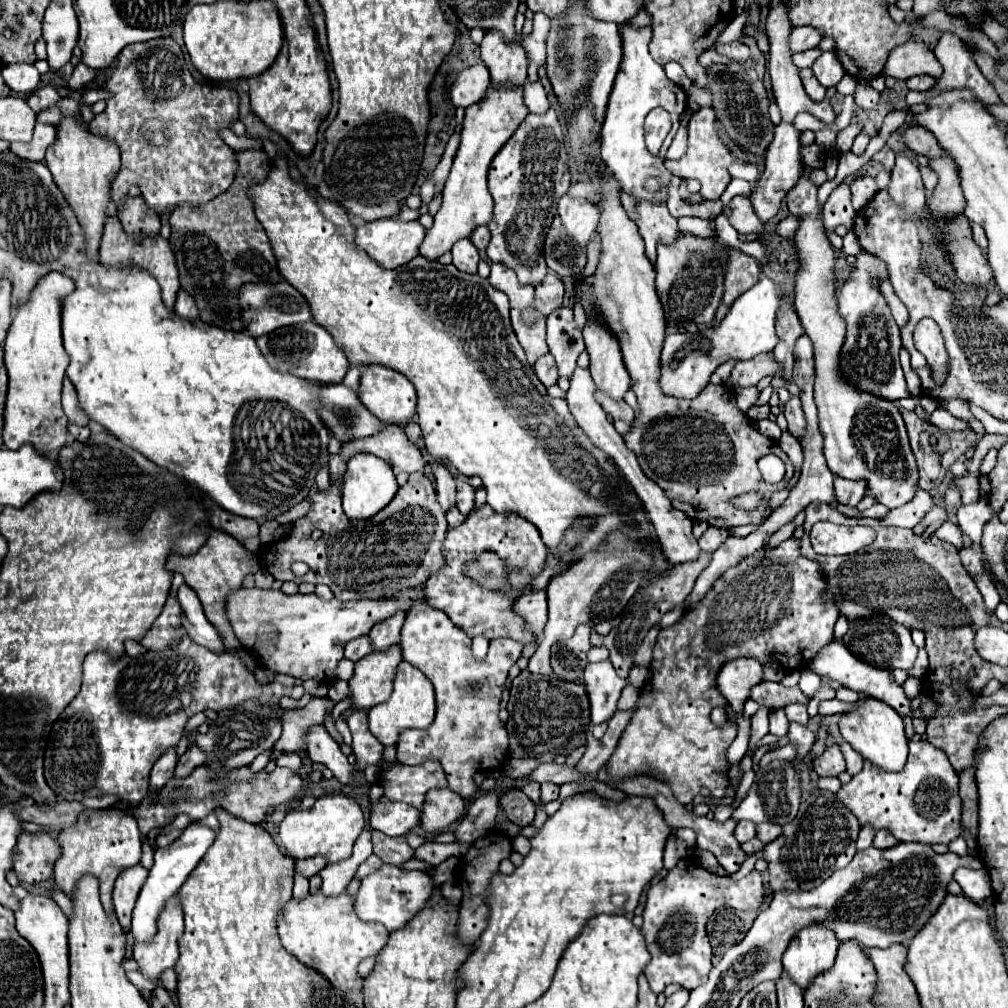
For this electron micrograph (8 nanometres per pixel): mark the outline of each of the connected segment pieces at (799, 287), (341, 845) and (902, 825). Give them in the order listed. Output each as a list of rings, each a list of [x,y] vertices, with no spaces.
[[[816,143],[802,145],[802,181],[790,189],[786,195],[788,211],[790,215],[800,219],[800,225],[794,233],[794,247],[798,253],[798,273],[796,273],[796,285],[794,285],[794,307],[800,317],[800,323],[804,327],[804,333],[812,339],[814,345],[814,399],[818,405],[818,417],[820,417],[820,431],[824,435],[824,457],[828,461],[828,467],[834,475],[850,479],[850,481],[866,481],[866,493],[876,499],[876,503],[886,505],[888,509],[896,509],[908,501],[912,501],[916,489],[918,489],[918,465],[914,461],[914,453],[910,449],[908,433],[902,421],[902,415],[898,407],[890,401],[882,401],[882,397],[870,397],[870,393],[858,393],[858,389],[850,389],[842,377],[838,377],[838,349],[842,349],[842,341],[846,339],[846,323],[842,317],[838,317],[838,297],[836,297],[836,255],[834,247],[828,241],[828,233],[822,225],[822,211],[818,205],[818,185],[810,179],[810,173],[814,169],[824,167],[824,151]]]
[[[326,793],[316,799],[316,803],[310,809],[290,811],[284,821],[280,823],[280,845],[286,855],[292,859],[306,859],[314,855],[324,855],[328,863],[348,859],[352,855],[354,841],[362,833],[366,821],[362,807],[356,799],[344,795],[344,793]]]
[[[910,741],[908,743],[910,753],[908,761],[902,771],[898,773],[886,773],[878,769],[876,765],[870,765],[870,761],[864,761],[864,767],[858,775],[852,777],[850,783],[842,785],[838,791],[838,799],[858,817],[860,825],[872,825],[878,829],[888,829],[898,841],[906,843],[944,843],[948,845],[952,839],[960,835],[960,795],[958,795],[958,773],[952,769],[946,753],[928,741]]]

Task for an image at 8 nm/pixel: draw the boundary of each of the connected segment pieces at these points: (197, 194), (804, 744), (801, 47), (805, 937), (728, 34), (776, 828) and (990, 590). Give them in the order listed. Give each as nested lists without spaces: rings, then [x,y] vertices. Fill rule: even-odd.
[[[172,37],[128,45],[116,57],[116,63],[110,71],[110,79],[104,89],[110,91],[114,97],[108,101],[106,109],[100,115],[94,115],[94,119],[88,123],[88,129],[94,135],[114,139],[116,145],[120,147],[122,167],[112,185],[112,195],[116,195],[114,197],[116,201],[122,195],[126,195],[130,185],[136,185],[140,187],[148,207],[154,209],[158,215],[162,215],[166,209],[176,209],[184,201],[192,203],[194,207],[200,207],[230,187],[236,175],[238,161],[234,151],[220,139],[218,131],[230,127],[230,123],[238,119],[238,93],[222,85],[212,87],[198,83],[184,63],[180,45]],[[148,119],[166,119],[168,145],[154,147],[148,143],[148,139],[142,133],[142,125]]]
[[[790,723],[788,737],[790,737],[790,743],[796,745],[796,749],[798,749],[796,759],[802,759],[812,749],[812,745],[816,741],[816,735],[808,727],[802,727],[798,723]]]
[[[794,27],[792,35],[790,35],[790,49],[794,53],[798,51],[806,51],[816,47],[816,43],[822,41],[822,35],[818,35],[818,29],[814,27]]]
[[[824,925],[804,927],[794,935],[782,957],[784,969],[794,983],[806,989],[818,973],[834,965],[838,945],[840,941],[832,929],[824,929]]]
[[[745,8],[744,12],[738,16],[736,16],[728,27],[718,36],[716,41],[714,42],[714,46],[717,43],[729,43],[732,41],[738,41],[738,39],[743,35],[743,27],[748,19],[748,10]]]
[[[760,823],[758,827],[756,827],[756,837],[762,841],[762,843],[770,843],[770,841],[774,841],[776,837],[780,837],[782,835],[782,827],[780,825],[776,825],[776,823]]]
[[[984,567],[984,571],[980,575],[974,577],[978,589],[982,591],[982,597],[984,597],[984,603],[988,607],[988,611],[994,611],[996,605],[1000,603],[1000,595],[998,595],[998,589],[996,589],[996,583],[994,583],[994,577],[990,573],[988,567]]]

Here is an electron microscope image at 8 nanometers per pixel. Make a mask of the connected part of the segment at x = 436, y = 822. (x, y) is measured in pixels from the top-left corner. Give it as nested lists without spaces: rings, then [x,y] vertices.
[[[432,789],[426,793],[426,801],[420,813],[420,827],[428,833],[440,833],[458,821],[464,813],[464,801],[450,789]]]

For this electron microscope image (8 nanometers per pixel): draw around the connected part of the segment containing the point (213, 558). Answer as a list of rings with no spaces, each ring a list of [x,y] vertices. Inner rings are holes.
[[[212,529],[206,545],[202,545],[202,549],[198,553],[190,555],[190,557],[172,555],[166,563],[166,569],[184,575],[184,581],[198,593],[208,621],[214,627],[218,627],[218,635],[222,637],[222,641],[226,641],[226,645],[230,645],[230,649],[244,649],[240,645],[240,641],[234,637],[234,631],[230,629],[230,621],[226,621],[226,597],[234,589],[242,587],[242,581],[248,573],[258,571],[258,561],[254,559],[254,555],[248,549],[244,549],[232,535]]]

